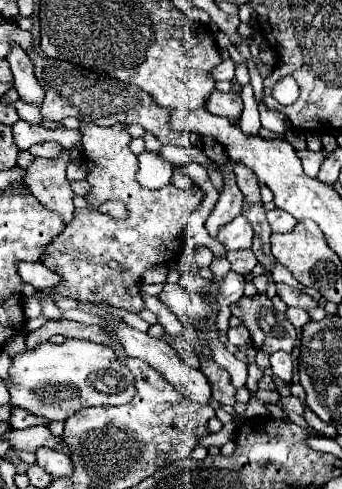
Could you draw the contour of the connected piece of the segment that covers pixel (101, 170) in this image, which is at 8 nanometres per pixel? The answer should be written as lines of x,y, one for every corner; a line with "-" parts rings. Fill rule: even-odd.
83,122
79,132
83,144
83,160
89,168
87,182
93,186
87,202
91,206
99,206
105,200
119,200
127,206
127,218
115,220
109,214
81,214
81,210
75,210
75,218
65,226
63,234
59,234
59,238
47,246
43,264
65,280
63,286
55,288
55,292
83,302
119,302
121,306
117,308
139,314
145,310
145,302
141,297
127,294
127,288
139,284
145,270
171,264
191,248
191,242
185,236
185,222
187,216
201,204
203,192
199,186
181,190
173,184
167,184
159,190
141,188
141,184
135,180
137,156
131,152
127,142
127,138
131,138
127,124
97,126
-
109,260
115,260
119,268
109,268

